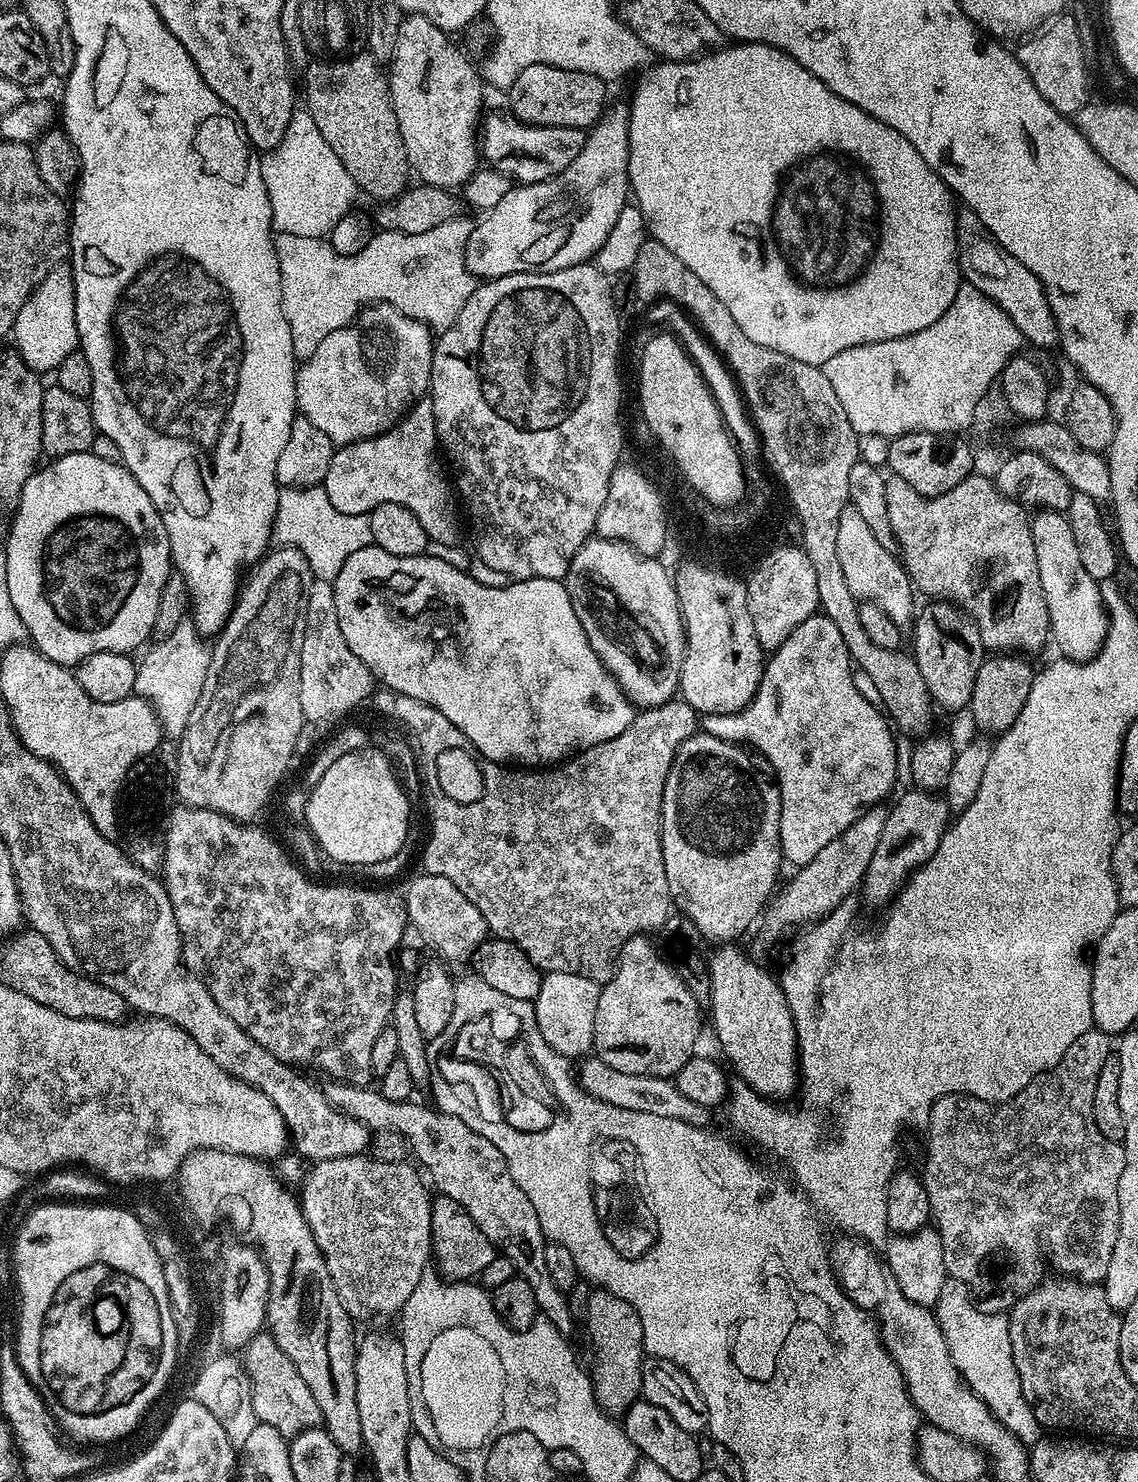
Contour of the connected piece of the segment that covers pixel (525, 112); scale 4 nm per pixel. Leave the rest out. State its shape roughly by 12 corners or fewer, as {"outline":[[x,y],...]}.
{"outline":[[553,64],[526,66],[506,89],[533,126],[591,129],[609,85]]}

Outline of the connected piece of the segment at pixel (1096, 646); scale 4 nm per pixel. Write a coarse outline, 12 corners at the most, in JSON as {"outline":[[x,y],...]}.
{"outline":[[1063,512],[1031,517],[1050,636],[1069,660],[1108,633]]}

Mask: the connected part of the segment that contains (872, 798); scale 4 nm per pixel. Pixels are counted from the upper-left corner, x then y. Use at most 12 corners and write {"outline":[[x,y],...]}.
{"outline":[[817,614],[706,734],[768,759],[814,862],[896,784],[893,729]]}

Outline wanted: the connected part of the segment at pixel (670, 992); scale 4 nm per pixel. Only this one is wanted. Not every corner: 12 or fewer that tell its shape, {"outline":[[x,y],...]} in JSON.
{"outline":[[641,934],[594,1010],[594,1052],[672,1078],[702,1004]]}

